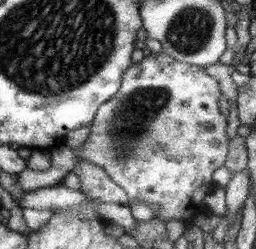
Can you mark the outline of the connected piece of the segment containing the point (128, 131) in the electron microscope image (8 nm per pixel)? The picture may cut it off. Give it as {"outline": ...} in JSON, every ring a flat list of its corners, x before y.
{"outline":[[161,51,156,55,143,57,140,62,132,64,123,72,123,80,118,94,99,107,95,120,89,125,89,132,82,147,68,149,59,143,49,149,50,167,46,171,24,168,17,178,17,184,26,191,33,191,44,186,56,184,76,166,78,160,102,168,132,201,158,204,160,209,155,216,160,222,174,219,183,226,192,226,196,214,210,213,202,206,202,198,214,190,210,180,212,172,224,164,228,154,226,138,226,120,218,108,220,90,216,80,206,75,203,67,191,65,184,61,166,56]]}

